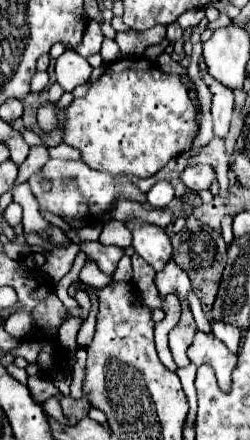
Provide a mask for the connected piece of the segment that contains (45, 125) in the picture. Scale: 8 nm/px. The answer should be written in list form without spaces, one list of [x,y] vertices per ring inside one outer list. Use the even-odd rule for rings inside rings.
[[[44,103],[44,107],[38,111],[38,125],[42,127],[42,131],[52,131],[58,127],[58,115],[52,103]]]

